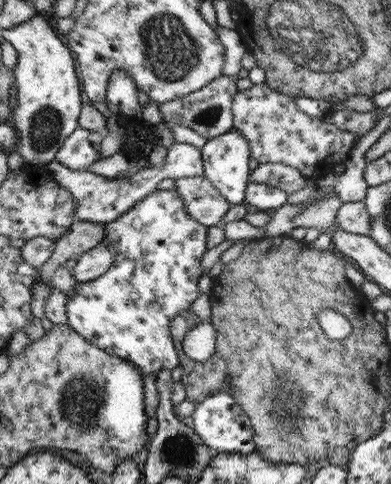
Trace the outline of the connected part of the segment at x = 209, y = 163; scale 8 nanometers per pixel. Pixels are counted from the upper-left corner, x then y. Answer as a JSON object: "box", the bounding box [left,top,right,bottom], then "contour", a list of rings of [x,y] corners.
{"box":[200,127,252,206],"contour":[[[231,127],[226,133],[206,140],[200,149],[200,157],[202,158],[202,174],[219,191],[229,206],[243,201],[252,163],[248,142],[241,136],[241,133]]]}

